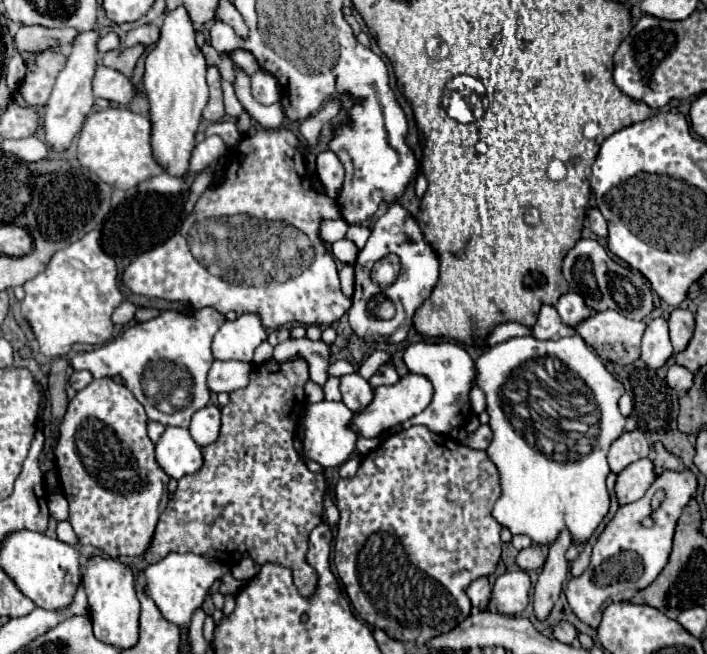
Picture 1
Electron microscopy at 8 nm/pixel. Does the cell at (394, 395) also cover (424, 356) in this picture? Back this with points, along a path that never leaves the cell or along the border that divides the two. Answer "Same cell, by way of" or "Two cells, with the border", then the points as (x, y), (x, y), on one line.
Two cells, with the border (401, 426), (410, 417), (415, 417), (418, 413), (424, 411), (430, 404), (433, 395), (431, 381), (428, 381), (427, 377), (410, 372)

